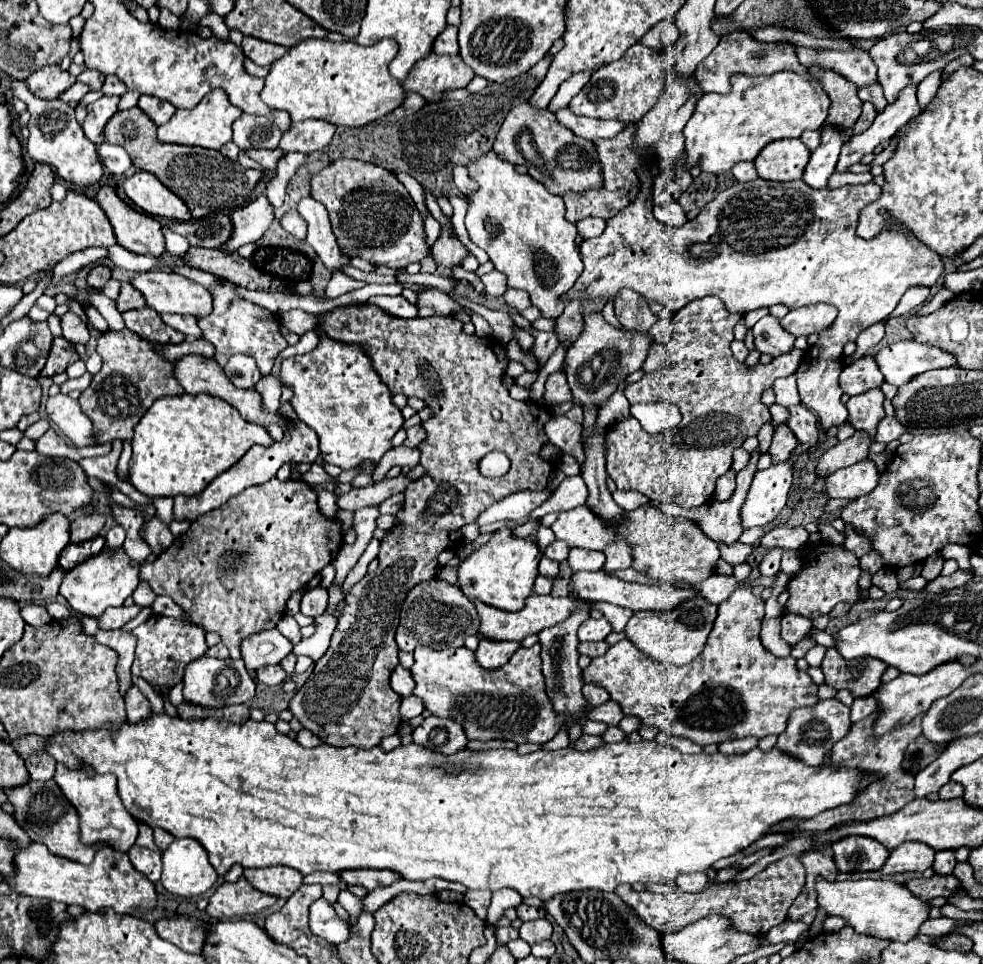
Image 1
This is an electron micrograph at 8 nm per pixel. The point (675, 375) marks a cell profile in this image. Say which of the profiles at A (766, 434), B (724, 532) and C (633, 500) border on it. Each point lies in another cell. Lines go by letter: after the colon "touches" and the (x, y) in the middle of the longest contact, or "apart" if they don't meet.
A: touches (762, 426)
B: touches (685, 507)
C: touches (636, 491)

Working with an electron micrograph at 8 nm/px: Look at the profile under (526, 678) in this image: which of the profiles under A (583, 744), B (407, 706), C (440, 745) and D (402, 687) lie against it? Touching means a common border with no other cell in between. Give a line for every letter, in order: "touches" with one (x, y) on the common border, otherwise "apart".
A: apart
B: touches (420, 699)
C: touches (453, 720)
D: touches (413, 682)

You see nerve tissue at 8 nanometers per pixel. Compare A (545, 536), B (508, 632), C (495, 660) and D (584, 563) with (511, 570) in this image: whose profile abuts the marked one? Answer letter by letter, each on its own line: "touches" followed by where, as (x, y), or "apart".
A: touches (537, 544)
B: touches (501, 609)
C: apart
D: apart

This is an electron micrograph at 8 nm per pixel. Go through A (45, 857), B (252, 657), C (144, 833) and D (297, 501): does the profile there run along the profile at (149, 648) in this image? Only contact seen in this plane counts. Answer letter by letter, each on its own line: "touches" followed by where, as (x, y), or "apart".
A: apart
B: apart
C: apart
D: touches (198, 625)

